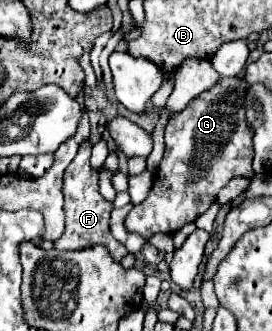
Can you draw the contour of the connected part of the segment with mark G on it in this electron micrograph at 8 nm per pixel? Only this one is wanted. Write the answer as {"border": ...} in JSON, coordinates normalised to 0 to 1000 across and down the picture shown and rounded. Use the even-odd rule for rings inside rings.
{"border":[[[805,236],[798,260],[732,284],[680,332],[621,356],[607,381],[607,471],[577,508],[577,538],[563,544],[548,592],[489,622],[460,659],[460,689],[474,701],[518,707],[533,725],[577,701],[636,707],[673,677],[746,647],[849,538],[930,532],[930,393],[901,363],[893,284],[893,242]],[[746,514],[754,526],[739,532]]]}

